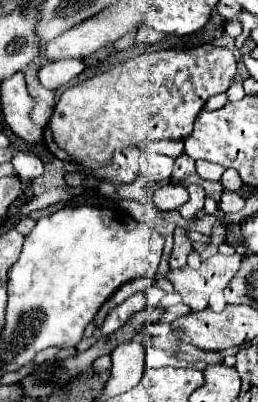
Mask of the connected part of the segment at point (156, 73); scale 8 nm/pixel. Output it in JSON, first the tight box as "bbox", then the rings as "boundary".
{"bbox":[45,44,237,170],"boundary":[[[201,44],[189,50],[147,52],[137,58],[115,64],[111,70],[87,78],[67,88],[55,104],[55,112],[45,128],[45,144],[53,156],[77,162],[89,170],[103,168],[119,148],[135,146],[145,140],[185,140],[193,132],[193,122],[205,102],[229,88],[237,72],[237,60],[231,50],[213,44]]]}

